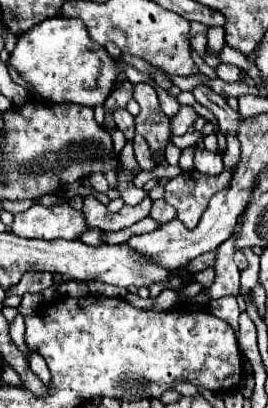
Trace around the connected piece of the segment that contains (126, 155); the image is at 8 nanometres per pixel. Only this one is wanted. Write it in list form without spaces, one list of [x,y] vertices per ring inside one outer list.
[[[127,141],[119,156],[121,164],[127,172],[133,172],[135,176],[139,174],[139,166],[134,156],[133,142]]]

